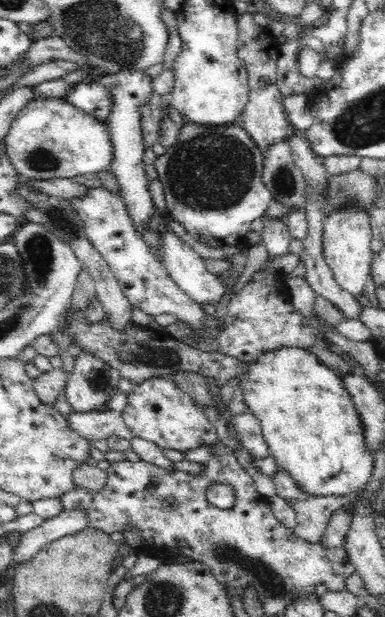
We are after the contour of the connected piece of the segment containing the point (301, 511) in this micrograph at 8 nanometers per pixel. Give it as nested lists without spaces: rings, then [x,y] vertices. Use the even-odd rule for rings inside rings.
[[[365,488],[360,489],[357,493],[349,493],[345,497],[341,497],[341,495],[307,495],[304,498],[293,500],[289,503],[296,512],[297,523],[293,532],[308,542],[318,542],[326,530],[333,511],[355,501],[356,498],[361,497],[364,491]]]

